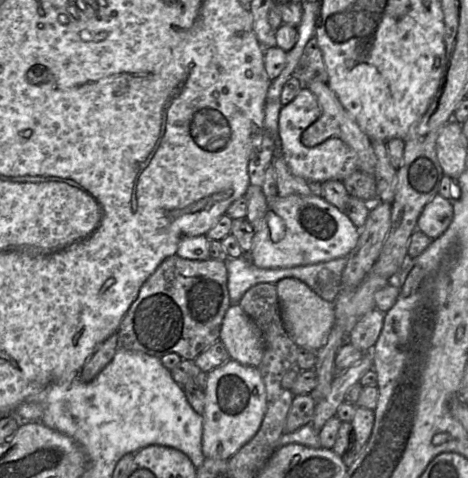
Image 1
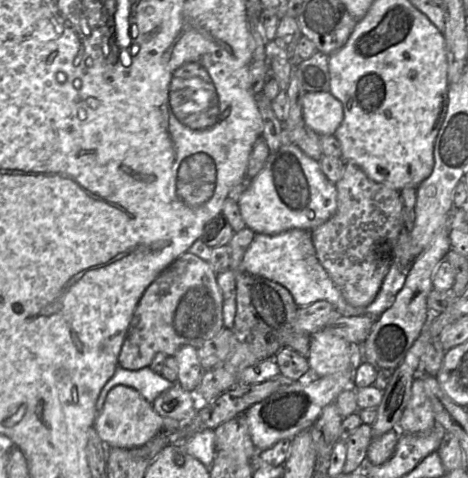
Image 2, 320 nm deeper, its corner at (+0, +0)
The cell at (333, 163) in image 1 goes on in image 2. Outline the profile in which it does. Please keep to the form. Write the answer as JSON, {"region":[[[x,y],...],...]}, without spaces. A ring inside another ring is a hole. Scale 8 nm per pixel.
{"region":[[[330,92],[306,93],[303,99],[304,123],[319,136],[334,135],[344,117],[342,103]]]}

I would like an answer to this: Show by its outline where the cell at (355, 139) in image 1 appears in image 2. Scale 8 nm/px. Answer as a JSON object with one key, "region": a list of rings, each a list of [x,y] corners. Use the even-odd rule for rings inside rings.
{"region":[[[351,162],[345,163],[344,174],[335,185],[337,210],[329,220],[312,230],[313,244],[319,262],[346,302],[353,307],[367,307],[377,297],[384,278],[395,261],[404,205],[399,191],[371,180]]]}

